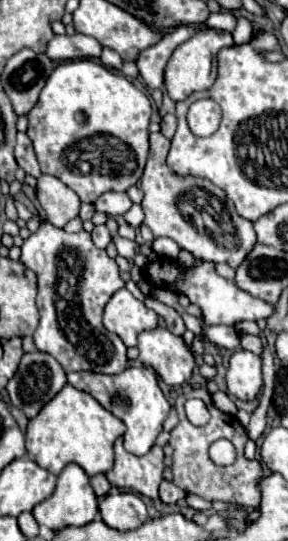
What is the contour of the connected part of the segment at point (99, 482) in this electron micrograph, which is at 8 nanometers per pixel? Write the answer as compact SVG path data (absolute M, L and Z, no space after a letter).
M95 475L95 477L91 477L91 487L93 487L93 491L95 491L97 497L103 497L103 495L107 495L107 493L111 491L111 485L109 485L109 481L105 479L105 475Z

